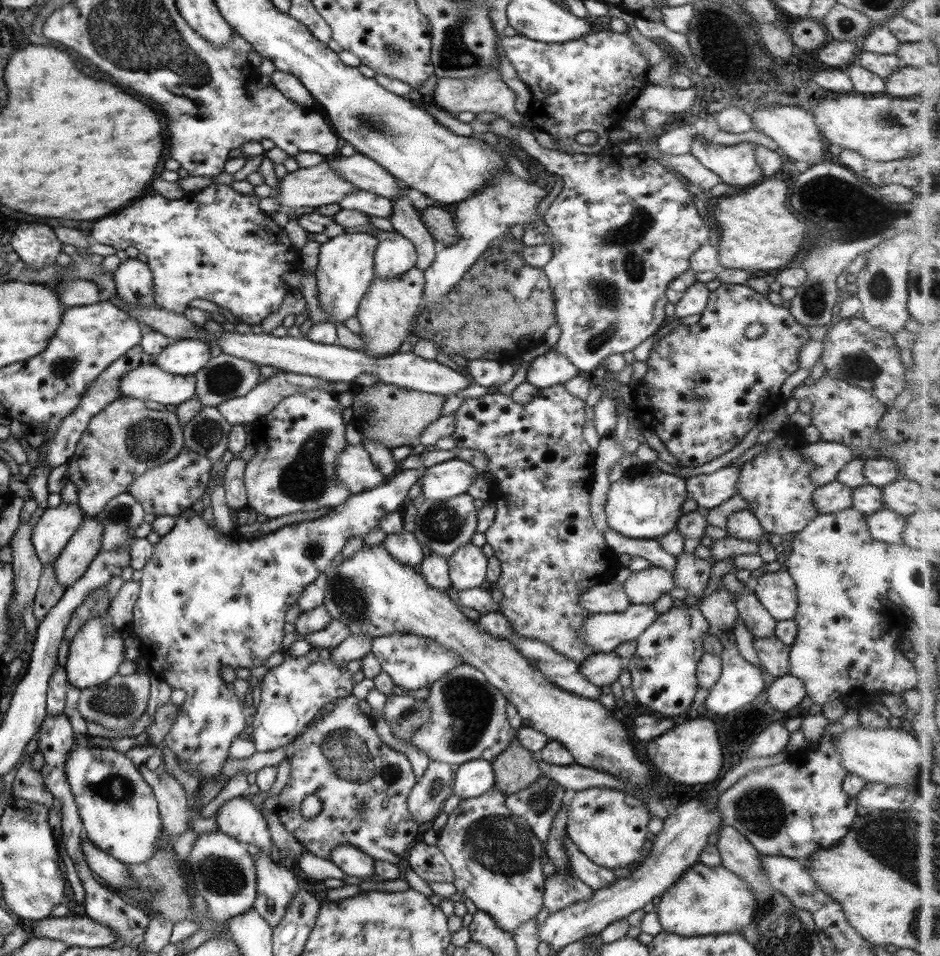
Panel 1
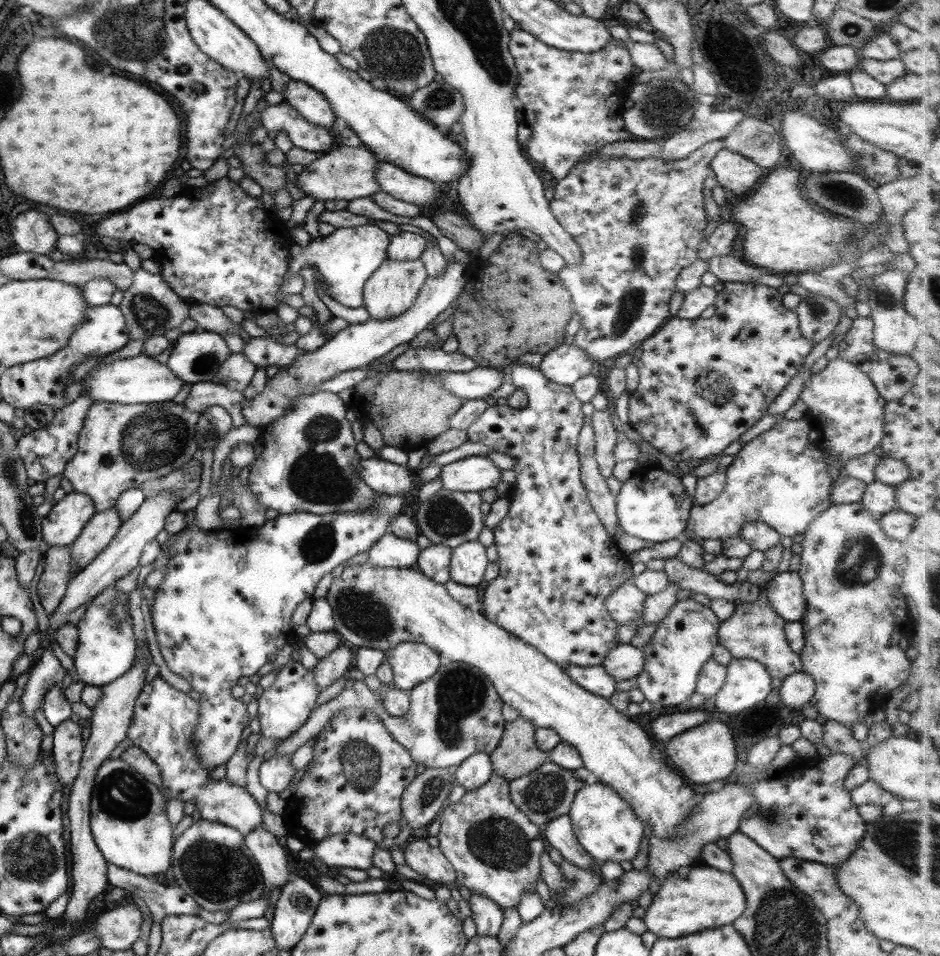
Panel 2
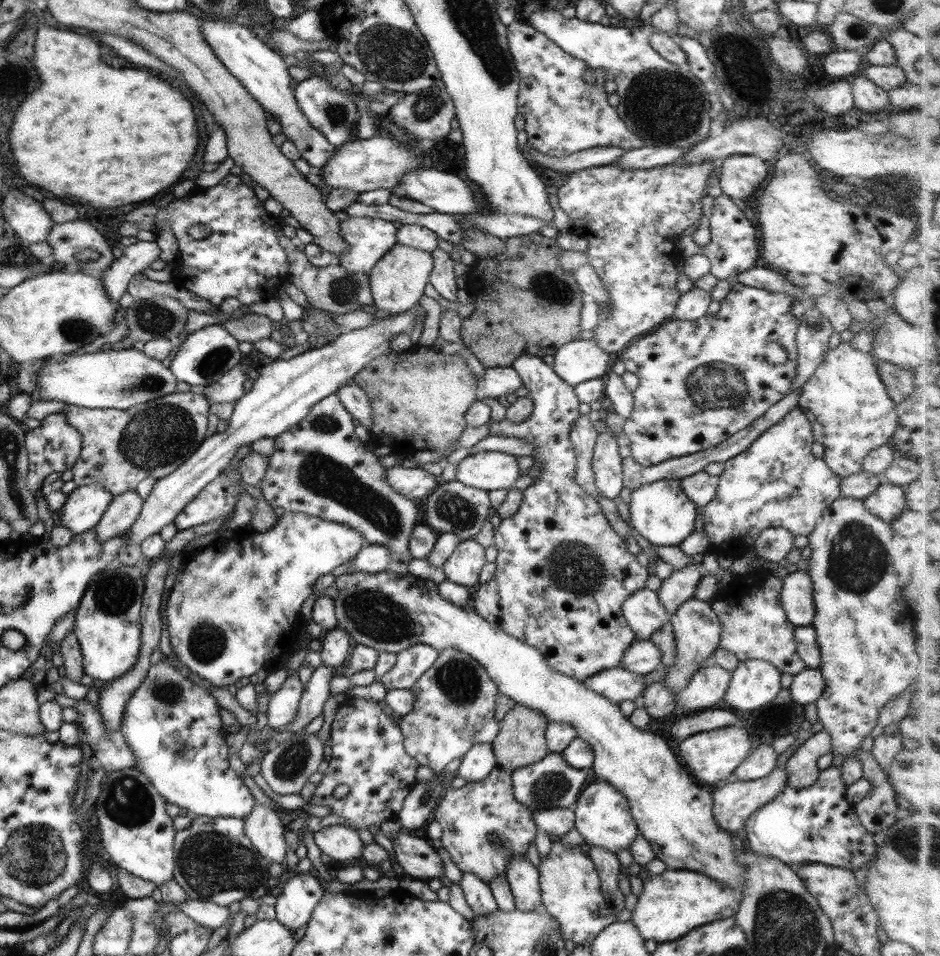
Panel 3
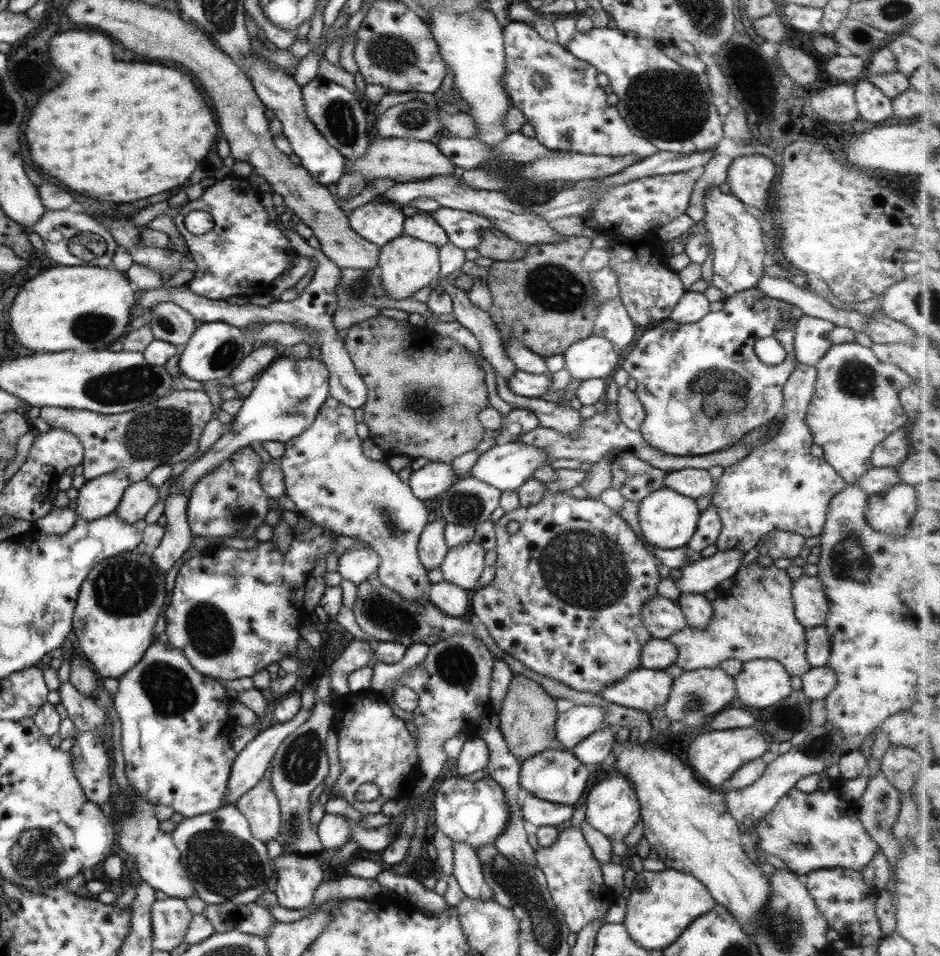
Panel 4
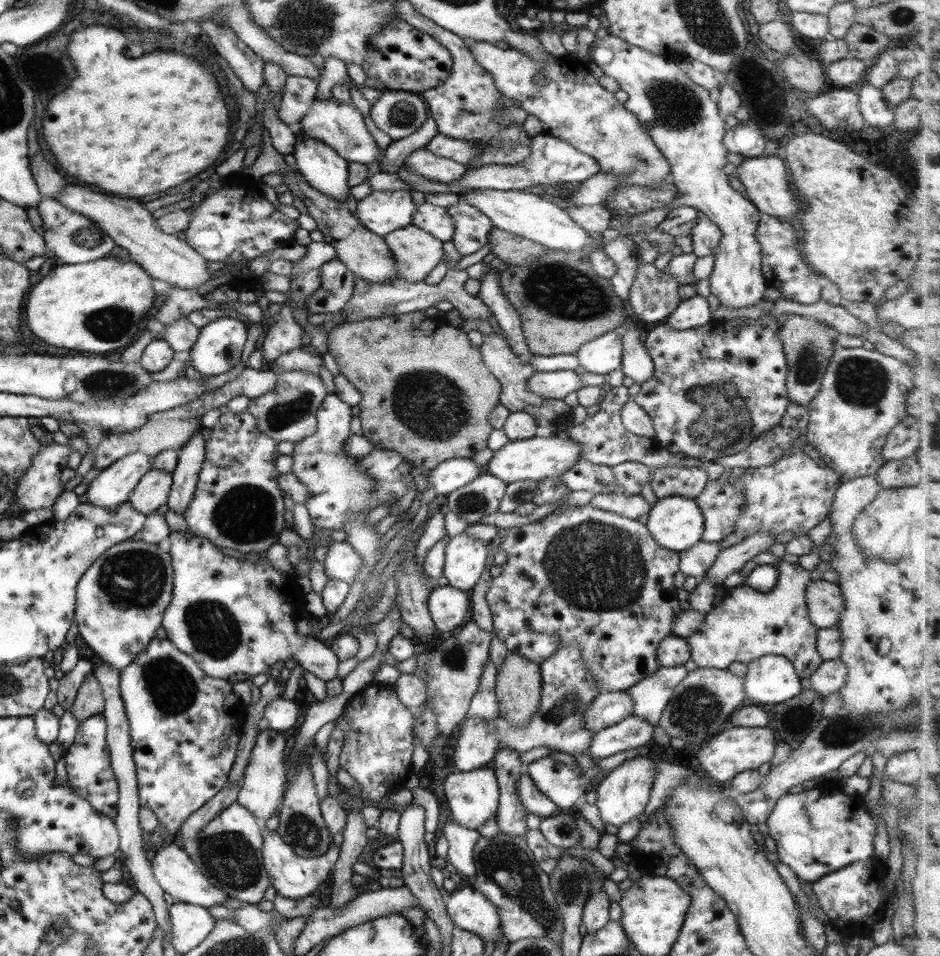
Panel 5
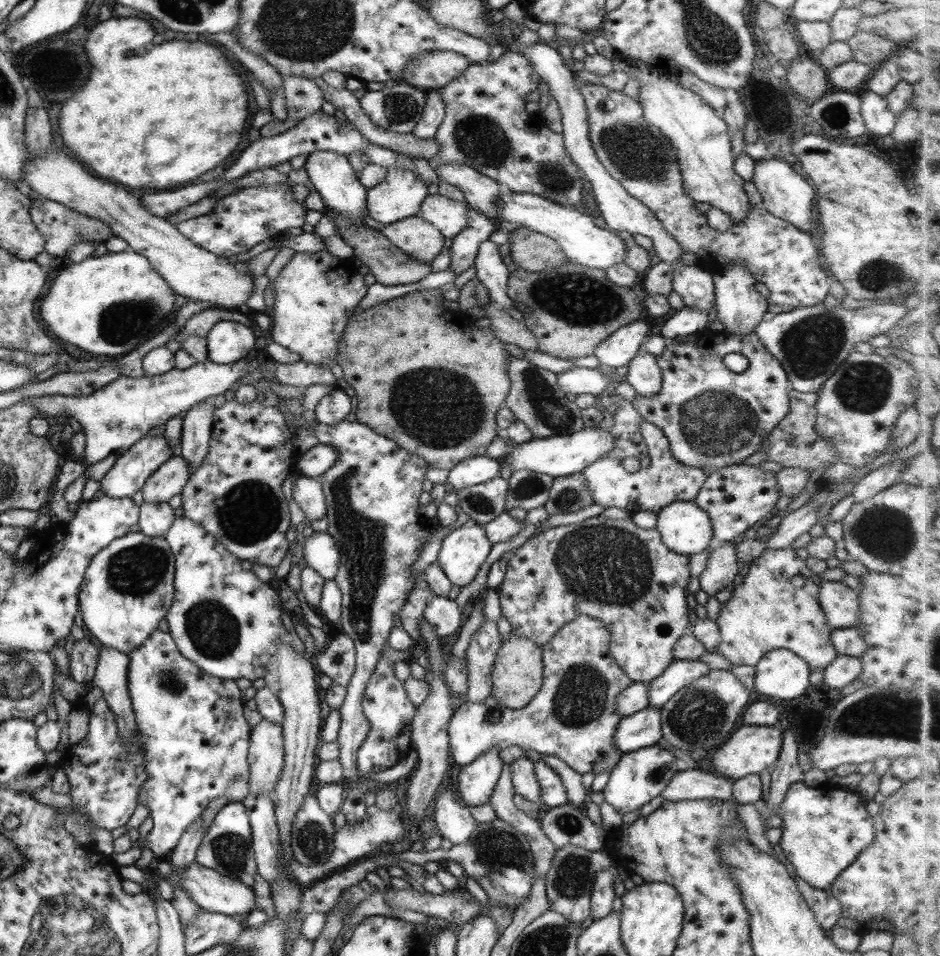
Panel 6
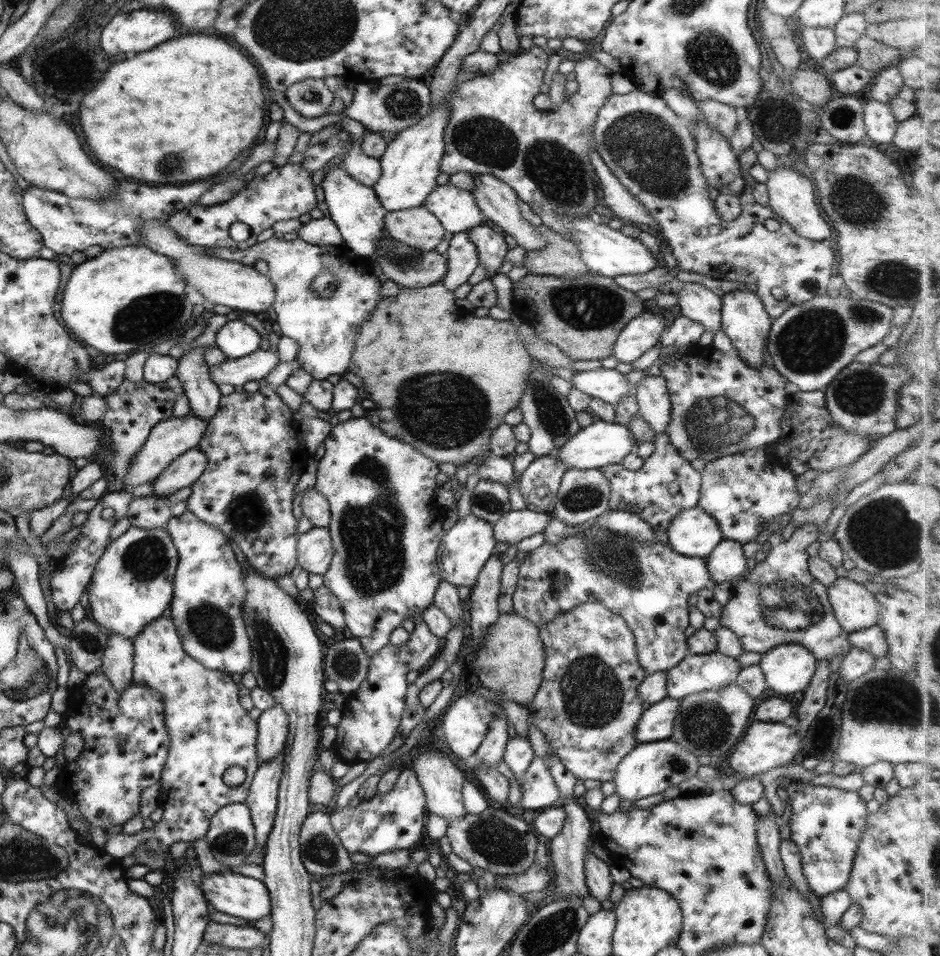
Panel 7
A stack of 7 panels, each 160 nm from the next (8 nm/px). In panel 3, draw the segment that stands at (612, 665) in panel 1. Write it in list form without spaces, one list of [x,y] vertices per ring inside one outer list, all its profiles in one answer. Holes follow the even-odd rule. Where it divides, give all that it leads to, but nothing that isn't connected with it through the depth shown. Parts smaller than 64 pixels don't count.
[[[649,640],[635,641],[622,652],[618,666],[644,676],[660,666],[660,652]]]

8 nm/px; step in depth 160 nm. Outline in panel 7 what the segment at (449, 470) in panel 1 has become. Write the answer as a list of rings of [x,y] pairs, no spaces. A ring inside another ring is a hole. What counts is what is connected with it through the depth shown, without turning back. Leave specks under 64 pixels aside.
[[[594,419],[592,424],[581,428],[576,434],[569,436],[554,453],[556,460],[560,460],[569,468],[577,470],[599,469],[607,464],[620,464],[621,459],[629,452],[635,451],[635,444],[625,425],[603,422]]]

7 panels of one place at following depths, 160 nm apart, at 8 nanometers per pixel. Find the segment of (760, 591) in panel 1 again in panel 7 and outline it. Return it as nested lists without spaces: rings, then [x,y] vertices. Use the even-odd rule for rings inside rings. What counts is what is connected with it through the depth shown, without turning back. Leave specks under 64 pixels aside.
[[[837,577],[826,587],[826,597],[835,620],[845,632],[857,632],[876,624],[878,604],[862,584]]]

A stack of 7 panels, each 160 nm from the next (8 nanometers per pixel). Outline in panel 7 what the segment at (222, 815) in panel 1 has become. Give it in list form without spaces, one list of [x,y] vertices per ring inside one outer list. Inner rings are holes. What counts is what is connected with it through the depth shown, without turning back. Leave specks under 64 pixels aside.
[[[159,617],[155,619],[153,622],[150,622],[143,628],[143,631],[135,637],[132,641],[132,684],[138,684],[138,686],[146,686],[151,690],[154,690],[156,694],[160,696],[160,701],[163,705],[163,726],[166,728],[167,736],[168,736],[168,743],[167,743],[167,750],[166,750],[166,757],[163,763],[163,768],[160,772],[160,777],[158,778],[159,783],[159,790],[158,790],[158,807],[161,808],[162,814],[160,820],[154,823],[153,828],[142,830],[141,832],[131,834],[131,836],[127,836],[127,834],[122,834],[119,830],[115,831],[108,831],[107,832],[107,840],[103,846],[101,852],[104,852],[111,858],[121,860],[124,856],[130,856],[131,852],[135,852],[137,846],[141,848],[141,843],[147,841],[147,839],[153,838],[153,840],[157,840],[161,846],[170,847],[175,842],[192,842],[205,836],[205,832],[208,830],[208,824],[210,823],[211,817],[215,814],[215,811],[222,806],[231,803],[243,803],[245,797],[247,796],[247,790],[249,788],[250,782],[253,780],[255,771],[258,767],[258,762],[255,756],[255,739],[256,739],[256,721],[252,720],[248,712],[245,711],[239,705],[239,694],[237,693],[238,687],[232,681],[232,678],[228,673],[219,672],[215,670],[207,670],[203,668],[202,664],[199,664],[196,660],[193,660],[190,656],[185,654],[185,651],[182,649],[181,643],[179,643],[179,638],[177,637],[177,631],[175,631],[175,627],[171,622],[171,619],[165,619],[165,617]],[[229,766],[241,766],[243,768],[246,777],[242,784],[239,786],[231,786],[227,787],[221,781],[221,775],[225,772],[226,768]]]

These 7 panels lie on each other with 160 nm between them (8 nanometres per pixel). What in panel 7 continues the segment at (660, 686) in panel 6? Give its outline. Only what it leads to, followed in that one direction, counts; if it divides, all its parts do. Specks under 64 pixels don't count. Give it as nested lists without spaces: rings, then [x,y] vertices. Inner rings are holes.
[[[687,652],[673,668],[664,671],[665,696],[671,700],[678,700],[691,693],[721,688],[734,682],[739,669],[735,658],[717,652],[702,655]]]

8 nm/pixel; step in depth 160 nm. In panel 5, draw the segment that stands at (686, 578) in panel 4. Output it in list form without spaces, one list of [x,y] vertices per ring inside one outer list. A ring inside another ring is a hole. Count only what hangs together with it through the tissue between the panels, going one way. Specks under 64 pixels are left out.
[[[754,532],[744,539],[741,539],[737,544],[721,549],[713,560],[712,565],[704,572],[701,579],[710,580],[714,586],[722,585],[723,580],[738,572],[738,570],[756,554],[765,552],[769,546],[776,541],[773,536],[775,533]]]

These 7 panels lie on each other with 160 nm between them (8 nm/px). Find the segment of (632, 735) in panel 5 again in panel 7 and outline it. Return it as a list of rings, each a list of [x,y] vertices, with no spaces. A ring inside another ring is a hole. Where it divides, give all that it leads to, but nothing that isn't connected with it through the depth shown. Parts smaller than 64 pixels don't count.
[[[667,697],[643,709],[634,724],[635,742],[668,740],[677,709],[678,701]]]

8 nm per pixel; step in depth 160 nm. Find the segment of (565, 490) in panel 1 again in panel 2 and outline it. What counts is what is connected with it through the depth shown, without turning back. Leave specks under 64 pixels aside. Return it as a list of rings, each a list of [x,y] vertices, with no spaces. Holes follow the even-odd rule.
[[[512,364],[510,373],[511,383],[526,395],[527,406],[515,410],[505,406],[504,401],[497,401],[483,408],[483,412],[464,431],[467,441],[478,442],[493,452],[510,456],[513,459],[511,469],[515,473],[515,483],[506,496],[508,513],[492,529],[498,573],[485,588],[481,602],[485,610],[483,615],[560,667],[570,664],[597,666],[603,656],[618,644],[615,641],[617,624],[607,614],[603,599],[617,585],[633,580],[632,558],[620,552],[603,528],[589,505],[580,480],[576,442],[584,425],[582,404],[575,399],[570,387],[547,381],[533,366]]]

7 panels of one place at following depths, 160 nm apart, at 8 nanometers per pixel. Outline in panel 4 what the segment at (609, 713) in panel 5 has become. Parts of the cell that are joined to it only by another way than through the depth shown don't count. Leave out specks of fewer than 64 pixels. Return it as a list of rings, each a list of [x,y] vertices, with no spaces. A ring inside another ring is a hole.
[[[573,705],[556,715],[555,741],[564,751],[571,751],[588,734],[603,728],[604,711],[595,705]]]

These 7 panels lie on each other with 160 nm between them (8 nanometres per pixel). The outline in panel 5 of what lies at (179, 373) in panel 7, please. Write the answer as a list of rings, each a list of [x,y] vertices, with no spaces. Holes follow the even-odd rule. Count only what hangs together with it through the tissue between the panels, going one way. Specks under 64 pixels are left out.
[[[201,422],[191,435],[177,450],[177,460],[172,476],[172,484],[167,498],[167,509],[184,516],[189,501],[193,499],[198,472],[203,464],[205,442],[201,437]]]

